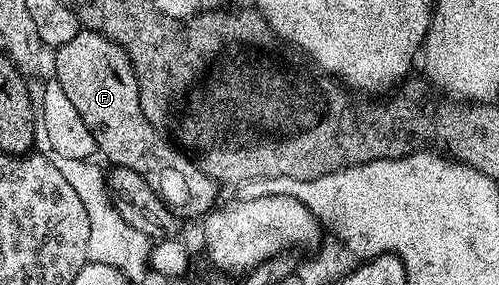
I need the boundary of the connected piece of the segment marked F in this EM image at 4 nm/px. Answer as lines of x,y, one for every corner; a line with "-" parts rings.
81,28
78,29
77,35
73,39
67,40
67,44
56,47
54,54
57,55
53,58
52,77
59,84
59,88
63,88
63,92
67,92
67,100
71,100
71,104
75,104
75,112
79,112
79,116
83,120
83,124
87,124
91,136
95,136
98,151
102,155
105,153
114,167
129,168
133,172
137,172
139,176
143,176
147,184
161,195
162,201
182,219
200,219
218,205
218,183
214,182
212,178
208,178
188,154
177,149
170,139
152,126
147,120
147,116
143,114
143,108
139,104
137,77
133,71
129,53
118,42
112,42
107,36
94,30

